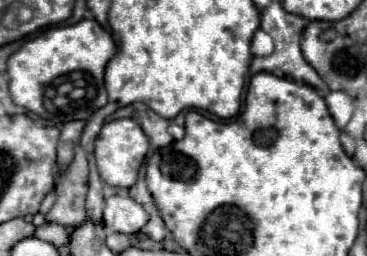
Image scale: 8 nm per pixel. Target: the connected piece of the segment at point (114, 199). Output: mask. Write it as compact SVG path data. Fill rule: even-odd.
M111 195L105 201L103 223L111 233L137 233L149 221L149 213L133 199Z

